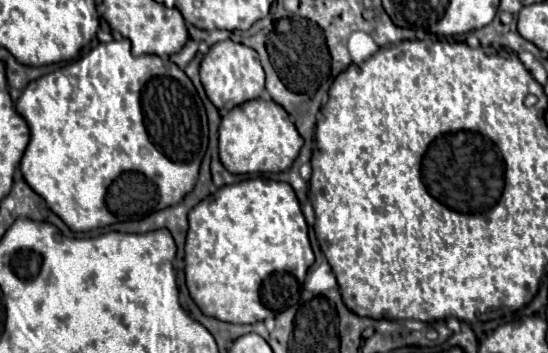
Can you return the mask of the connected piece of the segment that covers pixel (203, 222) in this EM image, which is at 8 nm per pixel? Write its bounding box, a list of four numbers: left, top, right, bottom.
[184,178,314,324]

